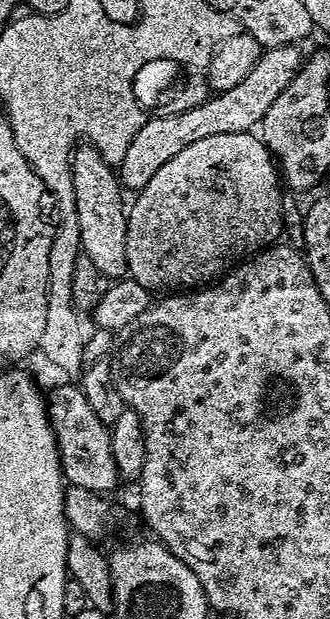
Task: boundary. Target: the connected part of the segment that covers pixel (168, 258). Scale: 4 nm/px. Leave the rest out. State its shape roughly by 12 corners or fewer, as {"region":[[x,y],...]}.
{"region":[[257,133],[176,152],[129,203],[129,277],[202,288],[282,234]]}

